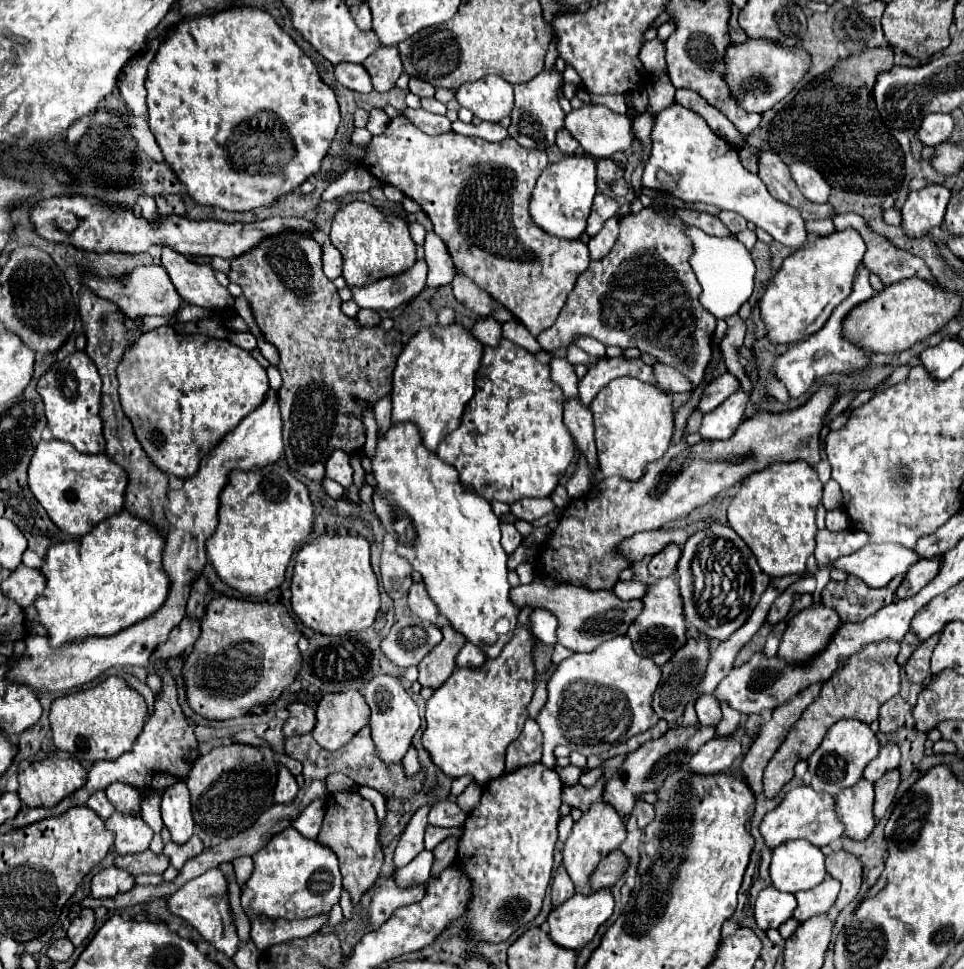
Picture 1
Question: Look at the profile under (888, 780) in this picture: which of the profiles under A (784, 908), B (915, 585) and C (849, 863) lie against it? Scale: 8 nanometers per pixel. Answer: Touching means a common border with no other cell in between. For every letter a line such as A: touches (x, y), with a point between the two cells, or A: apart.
A: apart
B: apart
C: apart

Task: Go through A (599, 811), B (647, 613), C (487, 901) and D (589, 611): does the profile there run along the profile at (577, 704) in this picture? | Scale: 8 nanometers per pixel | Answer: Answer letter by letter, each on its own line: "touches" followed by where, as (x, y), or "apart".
A: apart
B: touches (641, 655)
C: touches (545, 765)
D: touches (600, 644)

